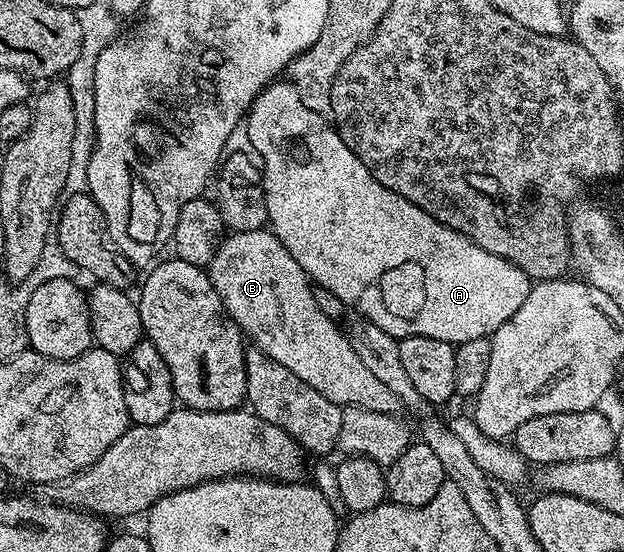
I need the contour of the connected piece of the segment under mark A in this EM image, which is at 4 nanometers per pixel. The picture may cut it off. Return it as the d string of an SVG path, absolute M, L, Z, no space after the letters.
M277 80L266 87L257 98L252 99L252 108L246 118L246 127L248 126L249 132L252 133L252 146L260 153L259 161L262 163L268 213L267 225L272 233L278 236L278 240L282 240L286 252L290 252L290 256L298 260L298 268L302 268L302 272L306 272L313 283L334 292L345 307L356 306L357 312L360 313L357 315L361 319L374 323L397 340L410 336L430 336L434 340L459 344L466 340L488 338L498 328L502 328L502 324L506 324L506 320L510 320L510 316L514 316L518 308L522 308L522 300L526 300L526 296L532 291L533 283L518 267L486 252L486 248L478 248L478 244L471 242L459 230L452 230L446 224L434 220L425 210L410 204L410 200L398 196L398 192L378 184L378 180L374 180L374 176L366 168L366 164L362 164L362 160L354 156L350 148L346 148L335 125L325 115L310 112L310 108L301 104L298 88L292 85L291 81Z

